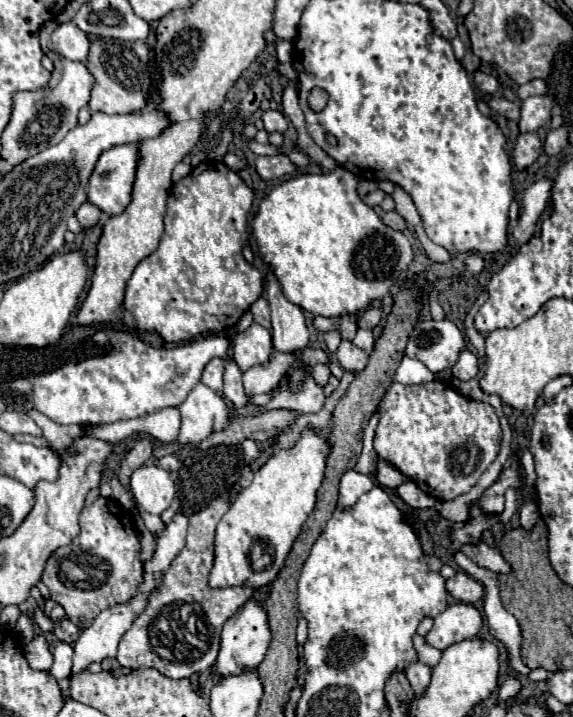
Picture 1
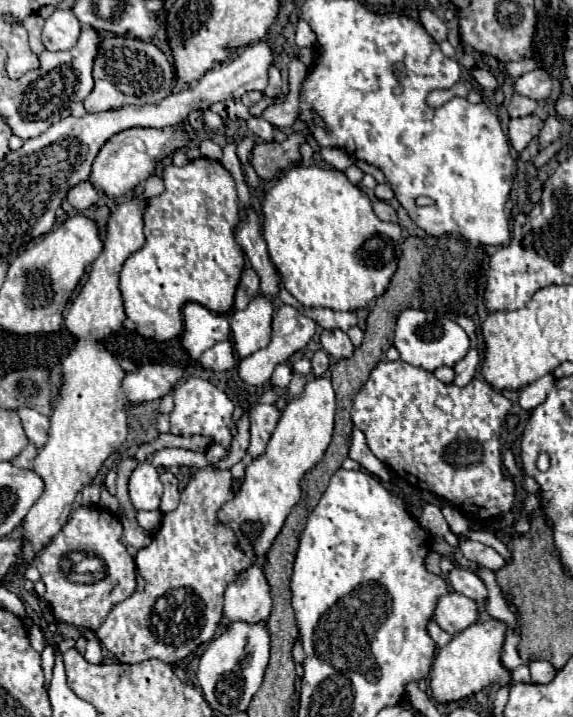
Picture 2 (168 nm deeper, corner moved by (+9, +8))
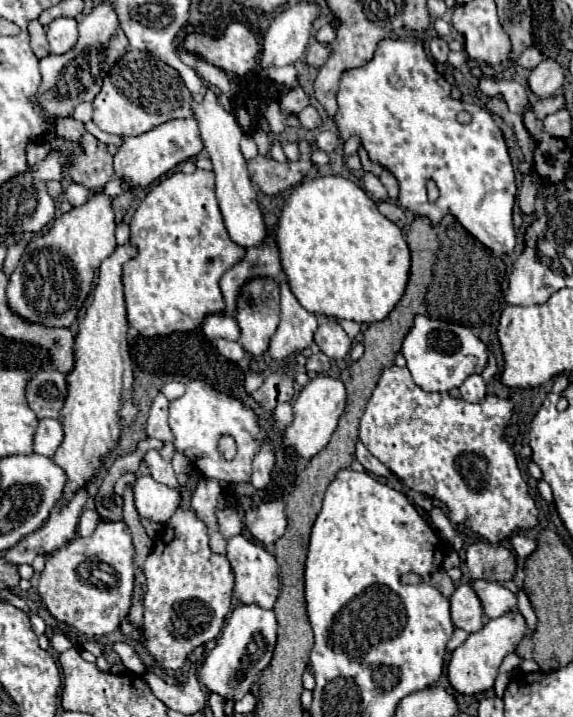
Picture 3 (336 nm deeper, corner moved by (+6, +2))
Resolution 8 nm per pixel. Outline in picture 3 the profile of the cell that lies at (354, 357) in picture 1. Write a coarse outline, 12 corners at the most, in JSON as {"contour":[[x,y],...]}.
{"contour":[[336,320],[320,322],[314,342],[328,358],[344,358],[352,340]]}

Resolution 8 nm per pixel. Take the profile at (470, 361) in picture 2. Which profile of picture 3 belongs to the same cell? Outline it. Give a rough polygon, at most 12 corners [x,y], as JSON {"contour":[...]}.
{"contour":[[472,374],[460,386],[462,400],[482,402],[486,384],[482,376]]}

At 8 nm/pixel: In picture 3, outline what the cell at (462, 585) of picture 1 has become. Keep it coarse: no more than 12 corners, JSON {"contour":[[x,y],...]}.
{"contour":[[472,580],[486,618],[516,608],[516,594],[498,582]]}

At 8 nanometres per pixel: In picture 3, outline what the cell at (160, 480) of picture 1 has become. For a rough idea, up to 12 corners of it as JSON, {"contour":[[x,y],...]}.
{"contour":[[152,476],[134,484],[142,518],[166,524],[182,498]]}

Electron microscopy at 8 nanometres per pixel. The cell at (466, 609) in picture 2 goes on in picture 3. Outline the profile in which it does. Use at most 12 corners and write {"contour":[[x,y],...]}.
{"contour":[[472,584],[450,596],[456,628],[478,632],[484,610]]}

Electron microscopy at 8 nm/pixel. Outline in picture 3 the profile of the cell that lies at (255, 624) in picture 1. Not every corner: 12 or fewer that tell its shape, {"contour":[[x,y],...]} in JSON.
{"contour":[[238,534],[228,540],[234,592],[242,604],[272,608],[276,558]]}

